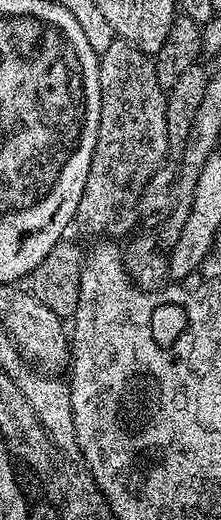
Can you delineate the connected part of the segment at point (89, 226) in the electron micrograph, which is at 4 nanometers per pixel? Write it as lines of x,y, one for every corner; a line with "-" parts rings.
116,38
112,42
112,46
108,46
106,52
101,53
98,61
98,73
100,74
100,126
98,127
98,140
94,143
94,153
92,154
92,162
88,170
88,182
84,182
84,194
80,198
80,206
78,207
77,223
82,223
82,228
86,232
91,232
94,236
126,236
139,227
138,203
143,194
151,187
155,176
163,171
162,163
167,163
170,155
170,143
168,142
168,110
166,109
166,93
167,89
160,86
158,81
158,69
155,61
151,59
147,53
141,52
134,44
130,44
127,40

